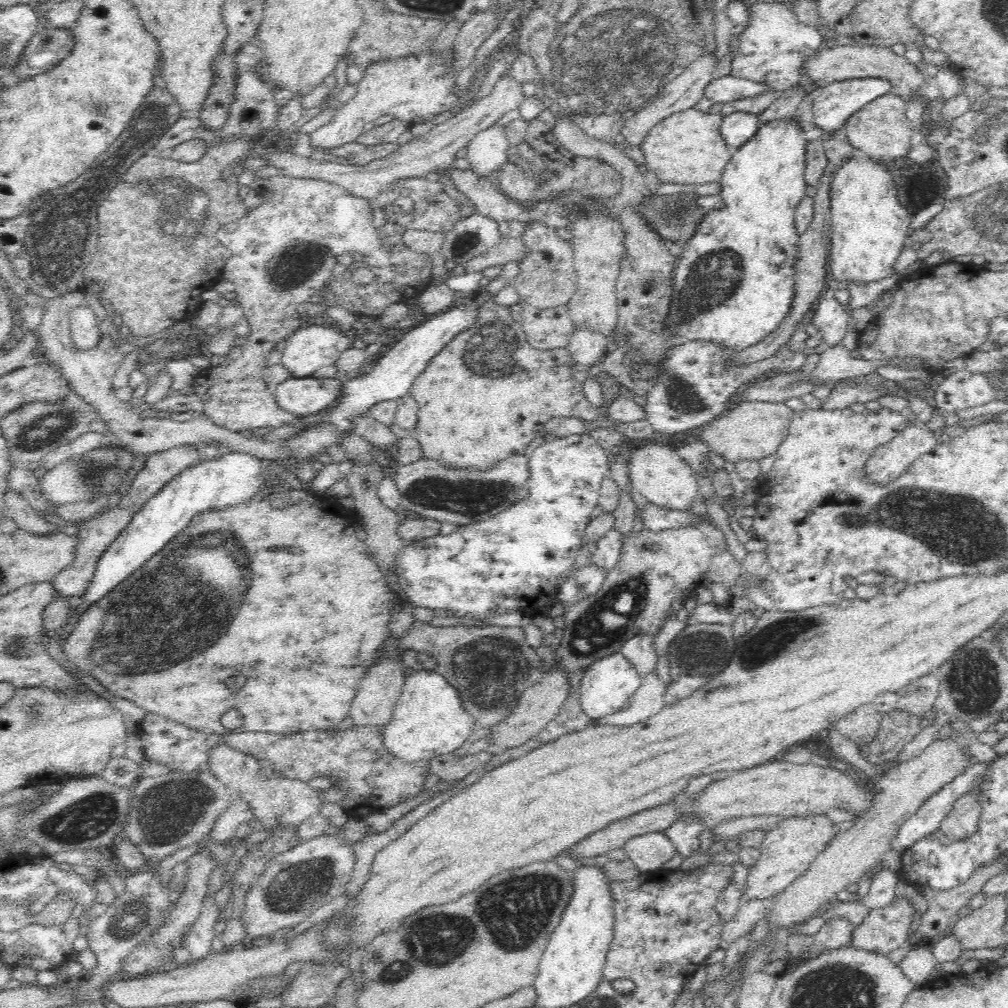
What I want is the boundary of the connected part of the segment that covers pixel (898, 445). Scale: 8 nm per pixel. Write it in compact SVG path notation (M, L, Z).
M908 425L890 441L879 445L866 464L865 472L870 481L887 485L922 456L932 452L940 444L934 433L925 426Z

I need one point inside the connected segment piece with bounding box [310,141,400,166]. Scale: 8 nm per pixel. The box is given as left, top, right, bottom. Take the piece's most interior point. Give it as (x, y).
(352, 153)

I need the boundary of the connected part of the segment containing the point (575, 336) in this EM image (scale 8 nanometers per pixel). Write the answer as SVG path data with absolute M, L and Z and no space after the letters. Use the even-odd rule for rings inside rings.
M588 329L572 330L566 350L576 363L590 368L608 354L608 338Z

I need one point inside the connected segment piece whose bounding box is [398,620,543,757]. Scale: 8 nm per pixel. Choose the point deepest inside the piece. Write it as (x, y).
(490, 666)

